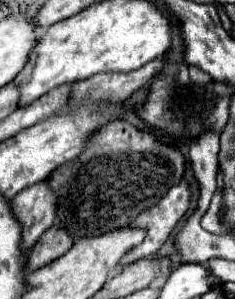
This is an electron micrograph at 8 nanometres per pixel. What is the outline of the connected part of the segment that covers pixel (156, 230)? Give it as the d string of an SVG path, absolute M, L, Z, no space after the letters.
M181 179L181 183L177 187L171 187L169 193L155 207L149 207L149 211L143 211L133 221L133 227L147 227L147 237L133 251L129 251L121 259L121 263L127 265L137 259L155 255L163 247L163 243L169 239L175 225L187 213L189 201L191 201L189 181Z

